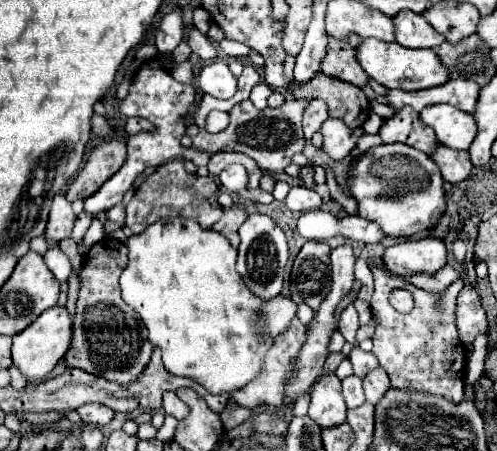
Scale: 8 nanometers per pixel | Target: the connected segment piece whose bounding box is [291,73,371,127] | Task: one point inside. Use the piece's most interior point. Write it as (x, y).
(346, 101)

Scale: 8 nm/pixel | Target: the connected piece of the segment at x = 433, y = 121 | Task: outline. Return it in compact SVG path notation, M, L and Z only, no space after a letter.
M429 105L419 113L419 119L437 133L437 141L451 149L469 149L477 125L473 117L453 105Z

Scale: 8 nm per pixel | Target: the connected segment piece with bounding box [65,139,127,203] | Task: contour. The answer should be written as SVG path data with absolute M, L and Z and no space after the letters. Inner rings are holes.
M101 141L89 155L83 169L77 173L75 181L69 185L65 197L69 203L77 199L87 199L105 183L111 179L125 163L127 159L127 145L123 141Z

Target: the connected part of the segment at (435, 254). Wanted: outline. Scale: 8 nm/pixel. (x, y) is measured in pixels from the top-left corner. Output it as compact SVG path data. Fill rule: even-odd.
M437 237L403 241L385 249L383 263L391 273L403 277L415 273L435 273L447 263L447 249Z

